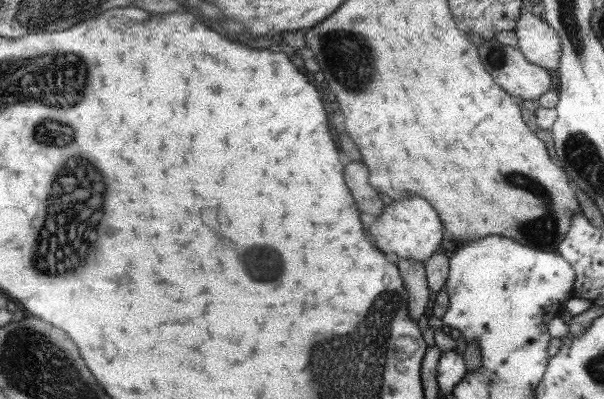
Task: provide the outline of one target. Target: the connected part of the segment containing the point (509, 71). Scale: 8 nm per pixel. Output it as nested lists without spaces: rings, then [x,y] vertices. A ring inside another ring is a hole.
[[[495,38],[484,40],[478,48],[483,64],[490,71],[494,80],[511,96],[535,101],[550,91],[552,76],[548,73],[548,69],[530,64],[519,48],[500,44]]]

